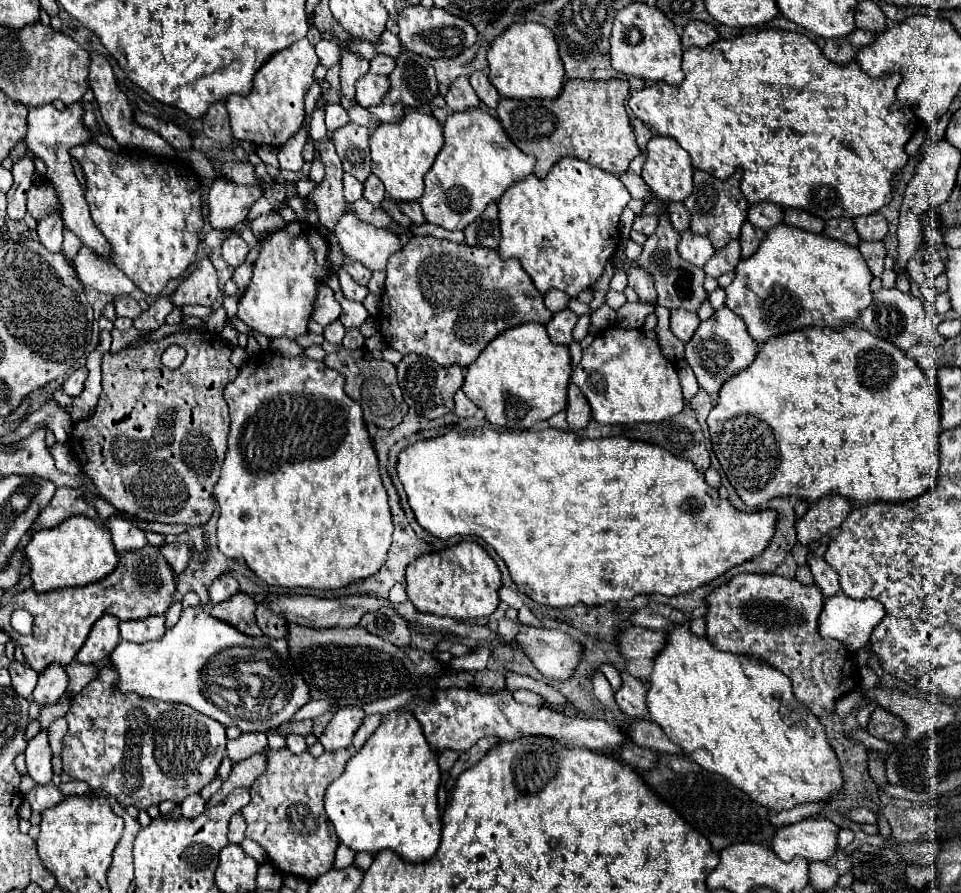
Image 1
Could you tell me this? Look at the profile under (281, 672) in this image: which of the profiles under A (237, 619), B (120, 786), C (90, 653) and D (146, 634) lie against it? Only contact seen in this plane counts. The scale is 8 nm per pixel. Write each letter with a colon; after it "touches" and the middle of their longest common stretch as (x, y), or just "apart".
A: touches (232, 625)
B: touches (160, 700)
C: touches (113, 649)
D: touches (144, 642)

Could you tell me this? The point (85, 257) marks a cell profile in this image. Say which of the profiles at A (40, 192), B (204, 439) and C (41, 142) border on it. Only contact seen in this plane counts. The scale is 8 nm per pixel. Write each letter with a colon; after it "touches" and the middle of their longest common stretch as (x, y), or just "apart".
A: apart
B: apart
C: touches (96, 255)

